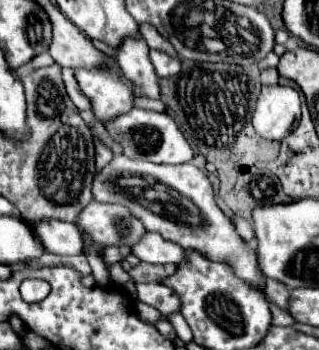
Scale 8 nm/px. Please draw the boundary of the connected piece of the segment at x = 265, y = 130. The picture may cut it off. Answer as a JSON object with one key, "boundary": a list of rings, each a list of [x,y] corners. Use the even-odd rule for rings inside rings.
{"boundary":[[[286,85],[262,87],[256,101],[252,125],[260,137],[280,141],[292,131],[298,115],[300,115],[300,95],[294,87]]]}

